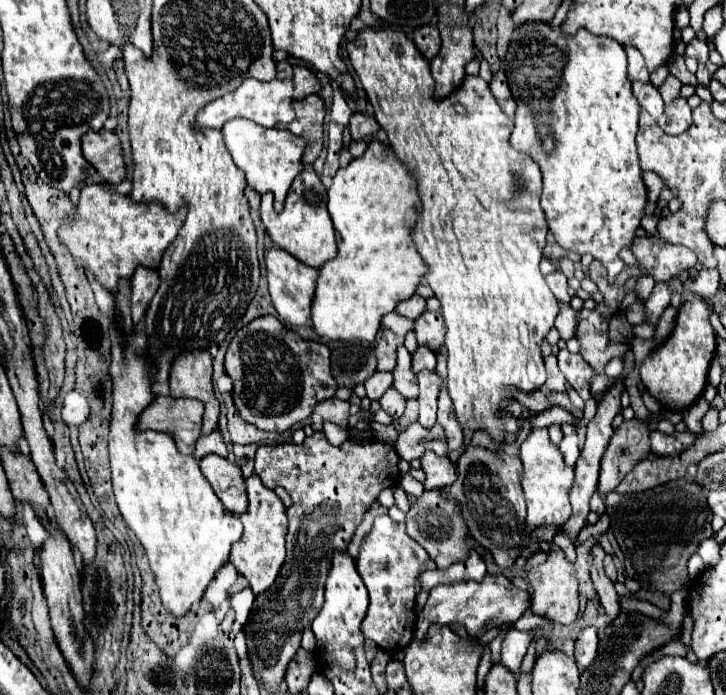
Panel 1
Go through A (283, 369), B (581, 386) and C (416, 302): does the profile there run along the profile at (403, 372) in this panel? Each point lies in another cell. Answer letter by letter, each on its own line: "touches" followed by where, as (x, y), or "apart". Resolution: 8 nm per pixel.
A: apart
B: apart
C: apart

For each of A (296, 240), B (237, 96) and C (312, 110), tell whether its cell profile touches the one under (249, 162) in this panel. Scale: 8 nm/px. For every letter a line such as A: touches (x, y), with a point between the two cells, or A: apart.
A: touches (286, 194)
B: touches (253, 122)
C: touches (303, 140)

